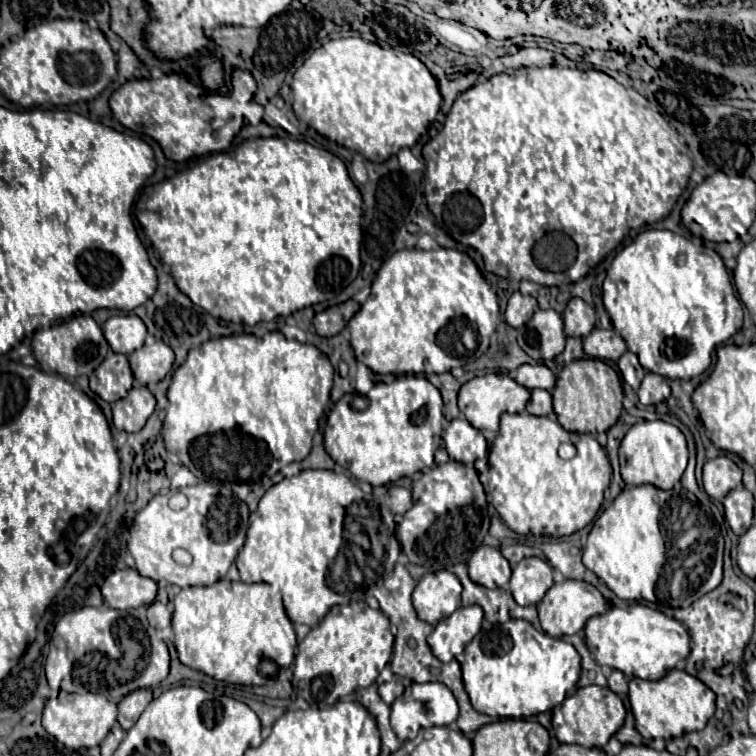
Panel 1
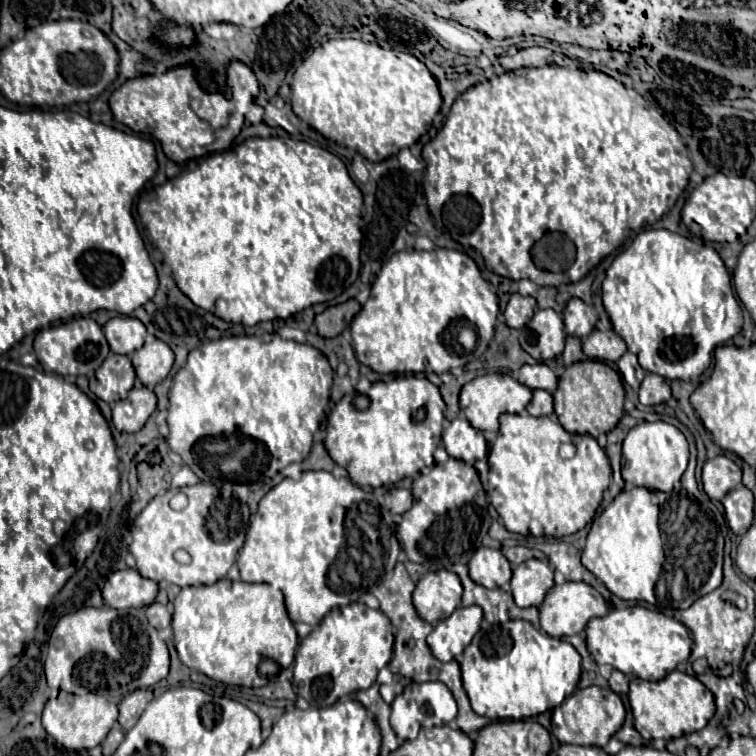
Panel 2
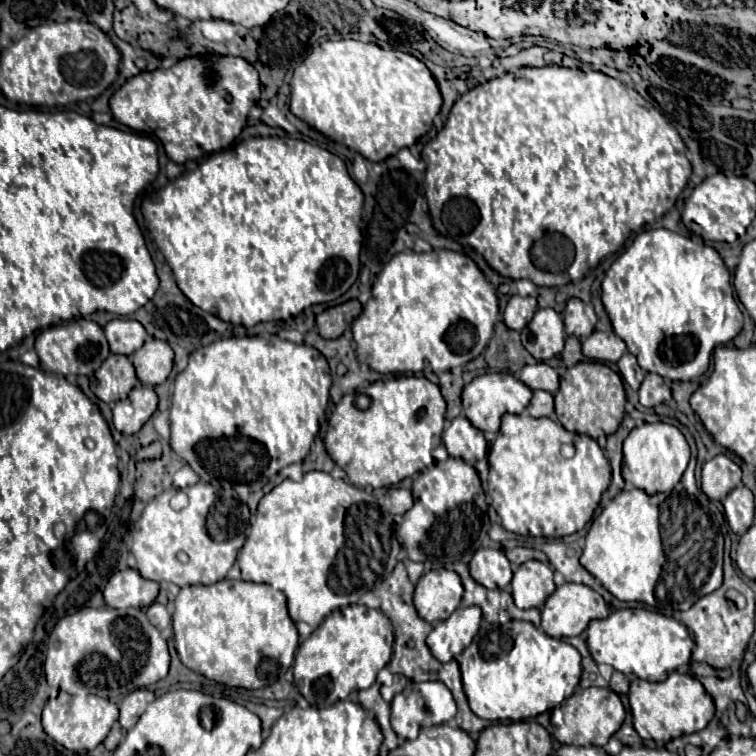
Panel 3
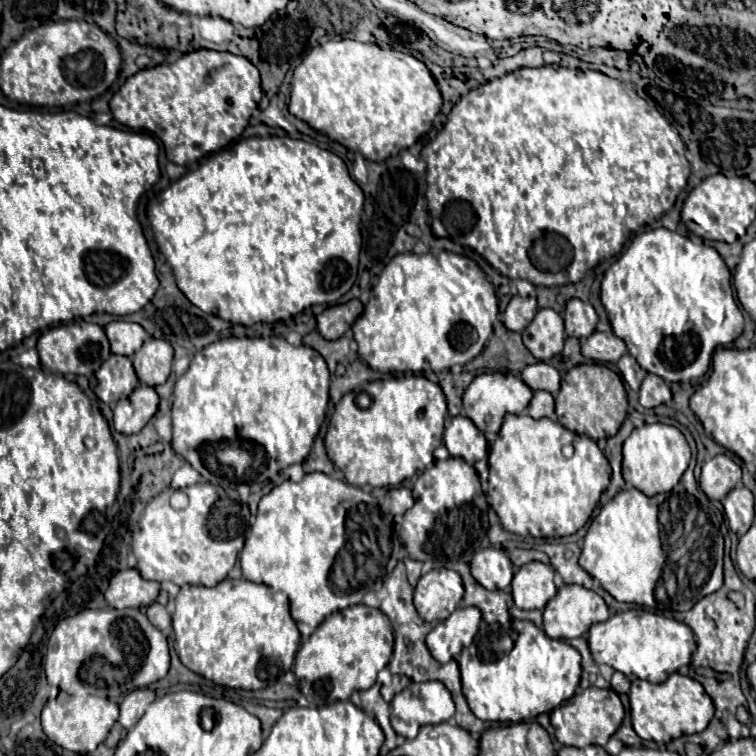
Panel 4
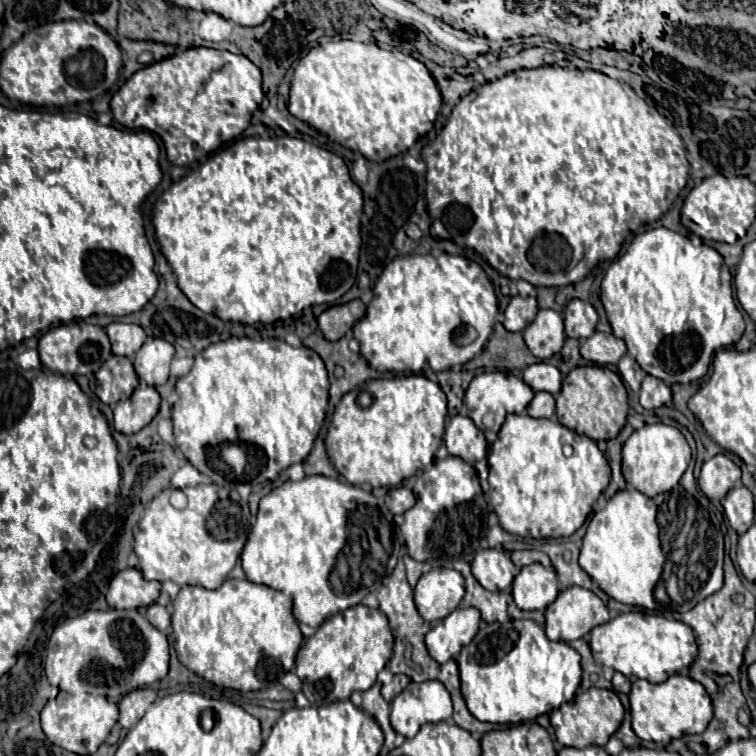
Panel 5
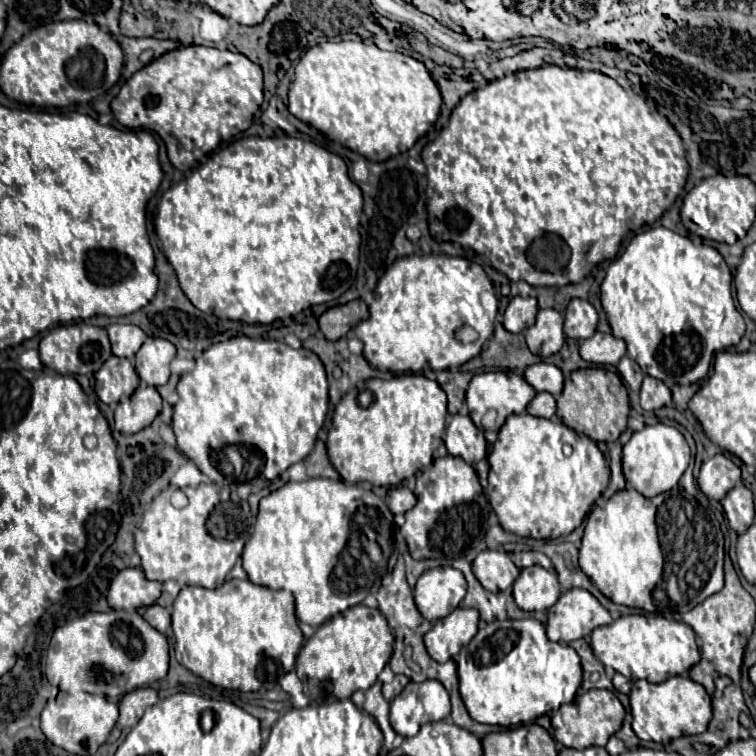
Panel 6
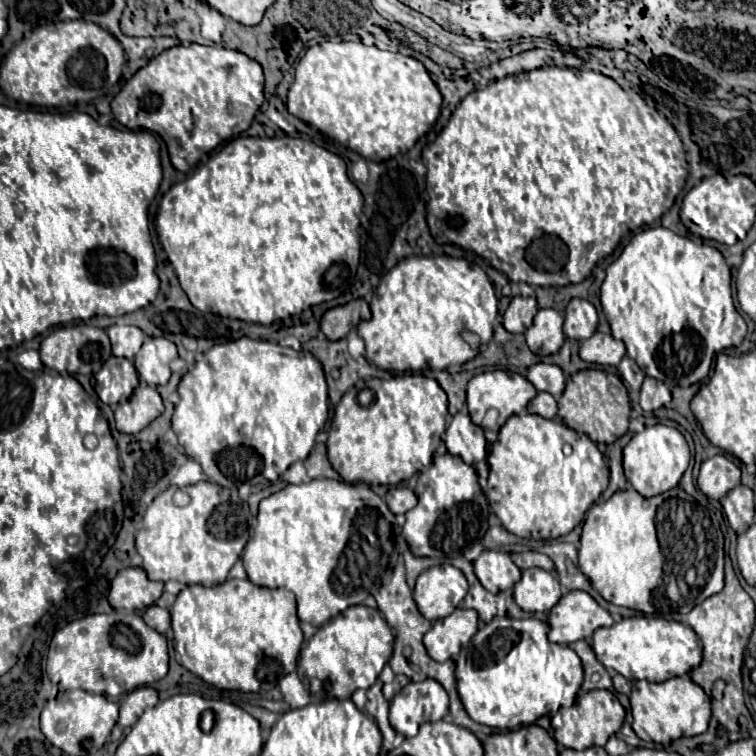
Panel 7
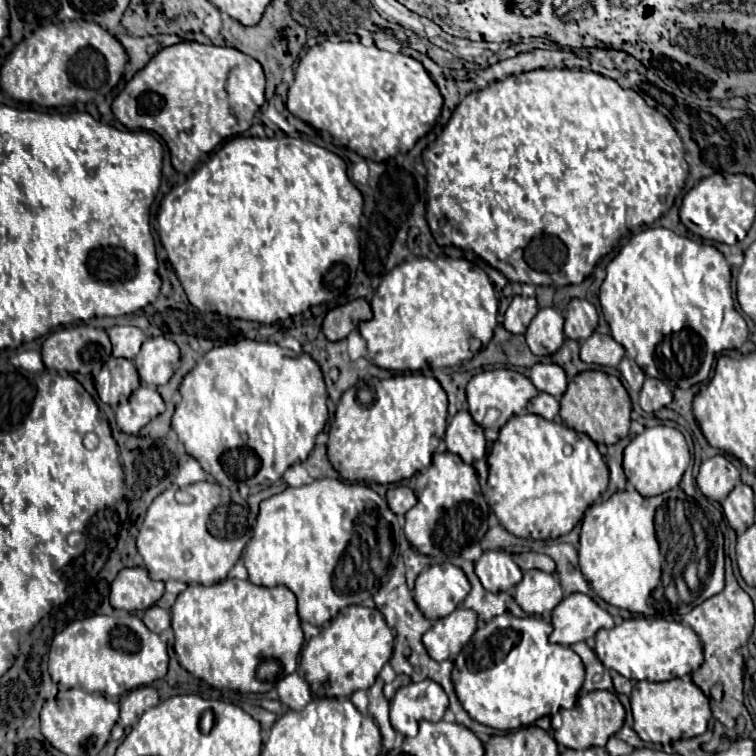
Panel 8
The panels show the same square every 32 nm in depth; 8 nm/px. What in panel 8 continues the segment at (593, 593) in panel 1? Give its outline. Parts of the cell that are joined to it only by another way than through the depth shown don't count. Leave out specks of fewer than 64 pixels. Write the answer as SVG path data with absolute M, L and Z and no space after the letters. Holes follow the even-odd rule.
M588 594L566 596L552 610L552 634L550 640L556 644L576 644L594 638L600 628L612 628L612 616L600 608Z

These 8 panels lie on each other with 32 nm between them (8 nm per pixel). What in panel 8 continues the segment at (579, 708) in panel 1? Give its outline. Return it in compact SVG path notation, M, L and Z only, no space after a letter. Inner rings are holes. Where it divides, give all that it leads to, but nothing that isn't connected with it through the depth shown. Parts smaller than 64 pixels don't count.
M592 690L578 698L572 710L562 710L551 717L551 727L558 744L572 750L586 750L590 746L606 746L608 738L616 734L624 724L626 710L616 694L608 690Z

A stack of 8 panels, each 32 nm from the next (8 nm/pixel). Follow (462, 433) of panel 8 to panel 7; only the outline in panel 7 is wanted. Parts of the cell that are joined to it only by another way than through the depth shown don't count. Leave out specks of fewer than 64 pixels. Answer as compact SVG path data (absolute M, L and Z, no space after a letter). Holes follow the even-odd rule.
M458 412L446 428L444 444L450 454L460 456L466 464L474 464L486 458L484 430L476 426L466 412Z

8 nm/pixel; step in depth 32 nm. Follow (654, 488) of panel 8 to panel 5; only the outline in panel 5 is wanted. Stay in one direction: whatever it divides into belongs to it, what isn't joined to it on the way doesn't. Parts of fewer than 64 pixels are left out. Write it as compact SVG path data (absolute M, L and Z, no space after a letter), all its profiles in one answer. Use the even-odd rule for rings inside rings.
M660 422L634 430L622 450L622 474L626 482L646 496L670 492L682 478L684 470L688 468L688 462L690 462L690 446L684 434L678 428Z

